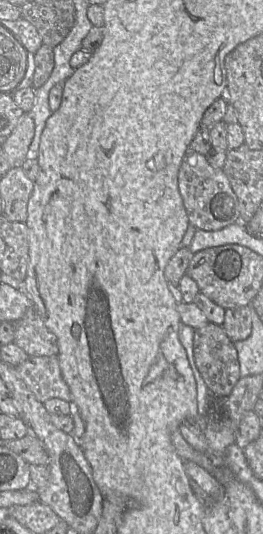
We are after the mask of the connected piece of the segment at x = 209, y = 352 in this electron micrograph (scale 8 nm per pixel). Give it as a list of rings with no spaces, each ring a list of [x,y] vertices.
[[[209,322],[195,330],[196,365],[216,398],[227,398],[242,377],[238,351],[221,325]]]

